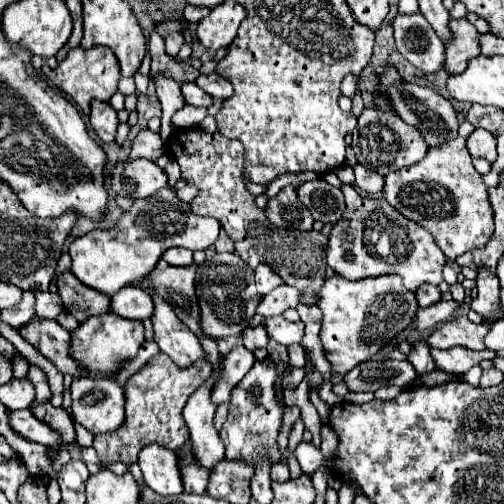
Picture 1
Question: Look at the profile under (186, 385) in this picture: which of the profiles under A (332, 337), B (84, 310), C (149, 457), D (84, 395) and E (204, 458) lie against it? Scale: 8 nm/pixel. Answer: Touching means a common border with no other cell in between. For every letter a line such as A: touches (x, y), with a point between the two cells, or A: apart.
A: apart
B: apart
C: touches (150, 444)
D: touches (124, 418)
E: touches (188, 398)

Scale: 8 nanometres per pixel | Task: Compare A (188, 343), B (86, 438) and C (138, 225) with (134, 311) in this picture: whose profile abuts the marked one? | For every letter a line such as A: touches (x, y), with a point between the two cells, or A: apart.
A: touches (154, 305)
B: apart
C: touches (122, 288)

